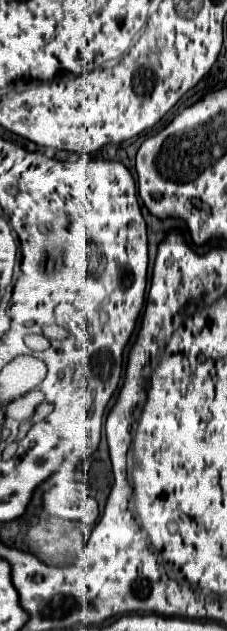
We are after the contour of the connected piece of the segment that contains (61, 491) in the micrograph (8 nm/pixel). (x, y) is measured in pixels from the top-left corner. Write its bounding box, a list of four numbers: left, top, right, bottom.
[43,482,99,526]

